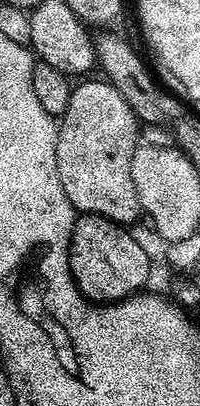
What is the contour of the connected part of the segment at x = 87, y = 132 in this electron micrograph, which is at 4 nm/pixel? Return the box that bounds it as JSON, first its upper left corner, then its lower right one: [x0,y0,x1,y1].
[56,79,142,227]

